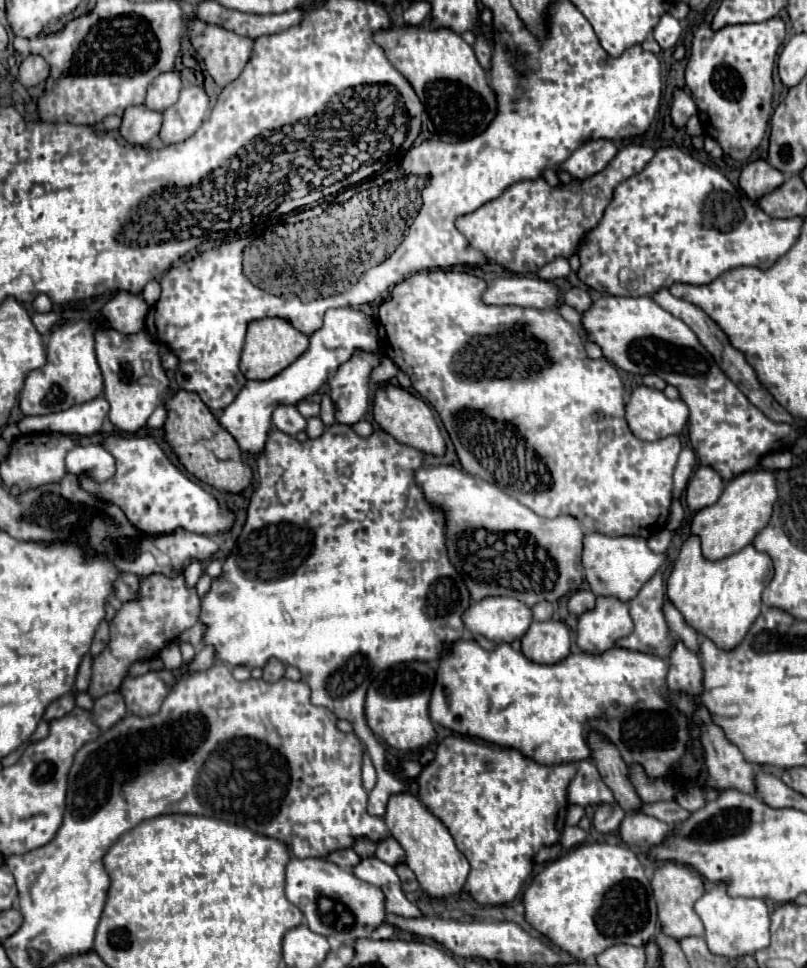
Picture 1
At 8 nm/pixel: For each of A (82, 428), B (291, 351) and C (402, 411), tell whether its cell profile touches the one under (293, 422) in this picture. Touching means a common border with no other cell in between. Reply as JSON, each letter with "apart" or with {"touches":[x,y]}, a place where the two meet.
{"A":"apart","B":"apart","C":"apart"}

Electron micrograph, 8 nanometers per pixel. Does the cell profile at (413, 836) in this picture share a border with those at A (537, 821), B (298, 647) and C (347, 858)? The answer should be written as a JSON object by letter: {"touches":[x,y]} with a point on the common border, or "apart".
{"A":{"touches":[450,836]},"B":{"touches":[396,793]},"C":"apart"}

